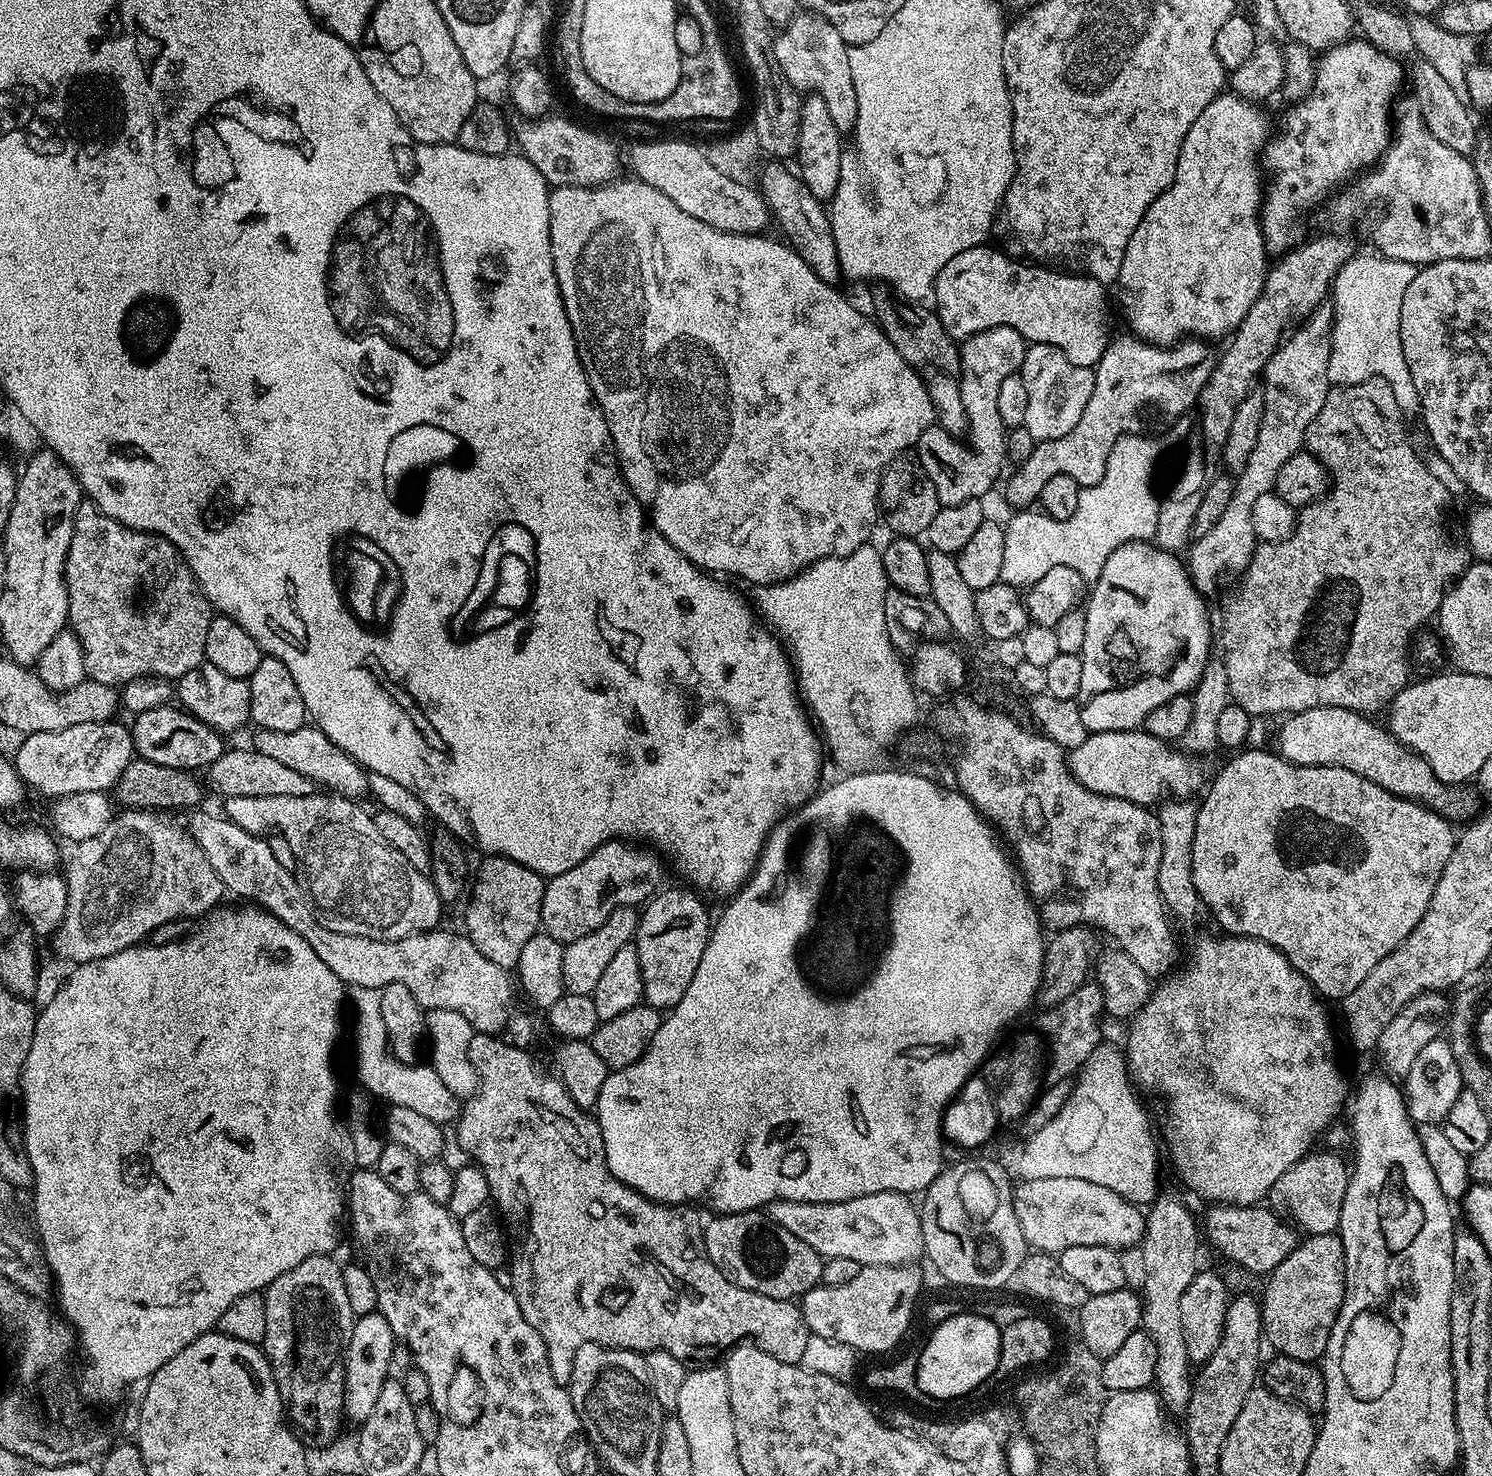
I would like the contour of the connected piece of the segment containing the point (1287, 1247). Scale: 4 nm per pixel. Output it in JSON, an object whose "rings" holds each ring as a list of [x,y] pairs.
{"rings":[[[1213,1203],[1209,1208],[1212,1209],[1205,1214],[1204,1222],[1202,1218],[1202,1232],[1207,1243],[1209,1240],[1226,1259],[1250,1272],[1271,1273],[1297,1246],[1297,1229],[1283,1216],[1273,1212],[1271,1207]]]}

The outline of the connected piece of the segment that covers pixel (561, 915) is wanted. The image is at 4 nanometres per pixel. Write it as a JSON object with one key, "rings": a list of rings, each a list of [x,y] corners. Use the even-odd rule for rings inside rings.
{"rings":[[[619,838],[607,840],[585,860],[578,862],[574,870],[560,872],[545,883],[540,915],[541,929],[550,938],[566,945],[598,930],[602,922],[606,922],[606,918],[614,914],[614,910],[643,905],[661,887],[660,879],[664,876],[664,868],[659,859],[661,857],[647,847]]]}

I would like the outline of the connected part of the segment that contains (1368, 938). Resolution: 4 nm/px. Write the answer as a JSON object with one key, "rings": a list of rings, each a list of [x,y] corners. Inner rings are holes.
{"rings":[[[1241,751],[1216,777],[1211,777],[1210,783],[1207,785],[1206,791],[1203,793],[1204,801],[1199,801],[1196,810],[1196,833],[1194,834],[1194,850],[1192,851],[1192,877],[1194,878],[1194,890],[1200,895],[1201,905],[1205,909],[1212,911],[1212,916],[1218,923],[1224,927],[1223,931],[1229,936],[1249,936],[1255,940],[1266,942],[1270,946],[1274,946],[1278,951],[1295,966],[1302,975],[1311,982],[1312,987],[1316,989],[1321,997],[1330,999],[1333,1002],[1339,1002],[1344,999],[1346,994],[1350,994],[1350,990],[1358,990],[1358,986],[1362,986],[1362,978],[1366,978],[1366,974],[1370,974],[1370,970],[1374,970],[1374,966],[1378,966],[1378,962],[1382,962],[1382,958],[1386,958],[1386,954],[1390,954],[1409,936],[1414,930],[1414,926],[1418,926],[1418,922],[1422,922],[1422,914],[1426,914],[1426,910],[1430,906],[1430,898],[1436,889],[1438,878],[1442,874],[1442,870],[1446,866],[1446,862],[1450,862],[1450,854],[1456,849],[1457,833],[1452,833],[1453,825],[1448,817],[1440,816],[1432,808],[1426,808],[1423,804],[1417,804],[1415,800],[1407,800],[1401,796],[1390,794],[1386,790],[1382,790],[1382,786],[1378,786],[1374,782],[1370,782],[1364,776],[1358,774],[1350,774],[1350,770],[1342,770],[1338,766],[1298,766],[1292,764],[1283,756],[1275,751],[1269,752],[1248,752]]]}

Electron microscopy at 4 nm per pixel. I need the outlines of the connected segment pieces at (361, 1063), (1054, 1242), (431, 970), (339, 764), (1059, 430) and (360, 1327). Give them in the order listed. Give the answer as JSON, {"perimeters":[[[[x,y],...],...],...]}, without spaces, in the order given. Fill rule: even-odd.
{"perimeters":[[[[354,1036],[356,1066],[359,1082],[387,1105],[405,1106],[435,1120],[459,1119],[462,1104],[459,1097],[450,1094],[430,1064],[406,1064],[393,1055],[388,1040],[376,1040],[376,1036]]],[[[1034,1178],[1020,1180],[1012,1193],[1020,1235],[1029,1249],[1058,1254],[1070,1246],[1106,1246],[1135,1249],[1144,1239],[1146,1216],[1126,1198],[1085,1182],[1082,1178]]],[[[322,925],[314,928],[306,942],[310,942],[310,950],[338,974],[338,978],[349,989],[358,986],[367,988],[385,988],[394,982],[402,982],[402,986],[408,987],[410,994],[418,998],[420,1007],[425,1010],[437,1008],[438,1010],[454,1010],[460,1012],[466,1022],[480,1034],[496,1034],[496,1010],[498,1010],[498,974],[502,974],[505,969],[494,966],[490,958],[483,956],[478,951],[478,946],[470,942],[467,935],[456,932],[440,932],[433,930],[430,932],[412,932],[406,938],[397,940],[375,940],[374,938],[362,938],[358,934],[342,934],[341,932],[331,932]]],[[[305,726],[298,730],[272,731],[265,728],[253,731],[252,741],[250,741],[253,751],[264,754],[268,758],[277,759],[284,763],[289,770],[294,770],[298,774],[306,774],[321,789],[338,796],[349,798],[360,798],[368,792],[368,778],[365,769],[360,763],[347,756],[322,730],[315,726]]],[[[1028,344],[1018,375],[1026,382],[1026,418],[1022,427],[1030,430],[1037,442],[1062,438],[1062,434],[1070,434],[1078,426],[1078,418],[1082,418],[1082,410],[1086,410],[1094,390],[1093,369],[1074,366],[1062,350],[1049,344]]],[[[379,1311],[355,1317],[352,1333],[348,1339],[348,1350],[344,1354],[344,1414],[356,1426],[370,1418],[378,1402],[382,1386],[390,1379],[392,1351],[398,1347],[396,1335],[390,1330],[390,1322]]]]}

